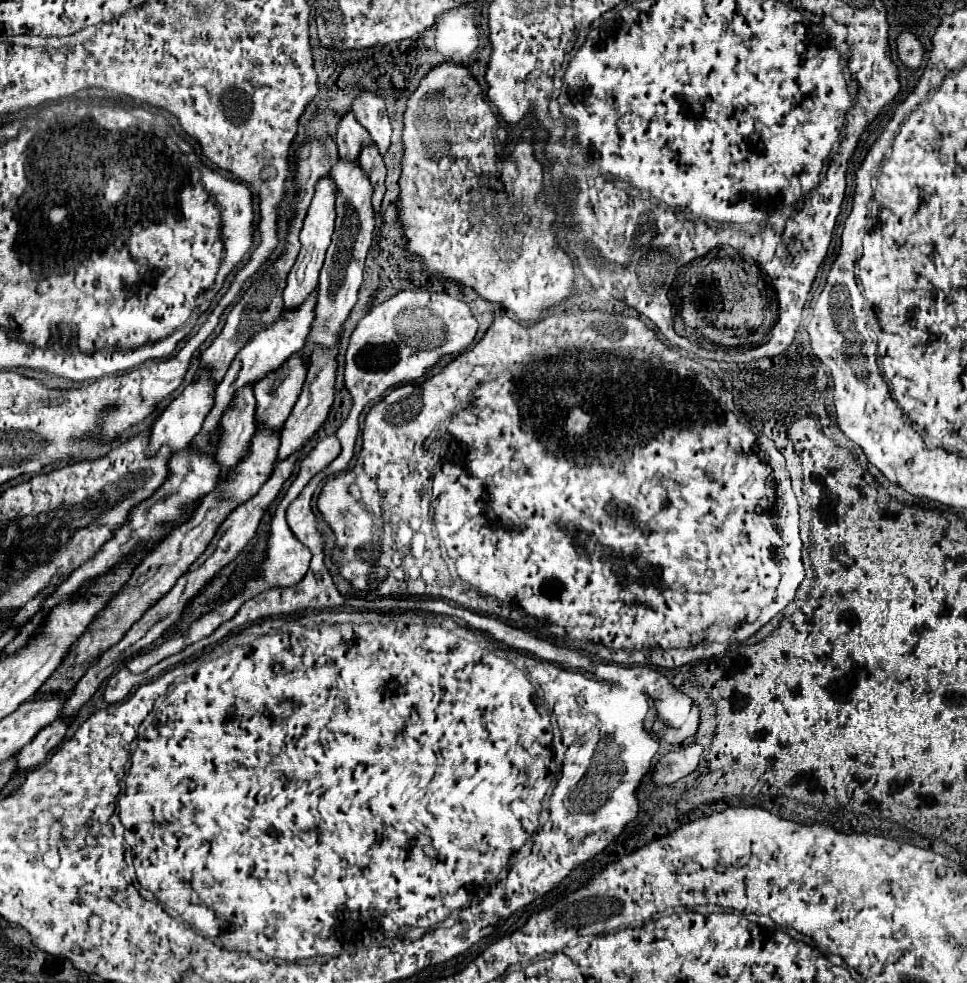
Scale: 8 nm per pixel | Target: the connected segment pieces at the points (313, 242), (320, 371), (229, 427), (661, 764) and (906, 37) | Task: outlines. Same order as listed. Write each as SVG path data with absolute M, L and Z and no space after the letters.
M326 174L316 182L316 192L314 192L312 204L308 208L304 228L300 232L302 248L300 248L300 254L296 258L296 264L292 266L292 270L288 274L288 286L284 288L284 308L300 306L318 284L318 274L320 274L320 268L324 264L324 254L330 246L332 222L336 222L336 206L332 206L332 198L336 198L336 186L332 186L332 178L328 178L328 174Z
M336 340L336 346L332 346L332 350L324 350L324 354L312 354L312 366L308 368L308 378L304 382L302 394L296 402L296 406L292 408L288 420L284 422L284 430L282 430L282 444L278 450L278 460L288 458L290 454L294 454L296 450L300 450L304 446L304 442L320 428L320 424L326 420L328 410L334 402L334 382L336 382L336 356L340 352L340 340Z
M244 386L240 394L232 400L232 406L224 410L224 434L222 434L222 444L218 448L216 460L220 462L222 470L226 472L230 466L238 464L244 454L248 454L250 440L254 436L254 410L256 410L256 398L254 398L254 388Z
M692 744L692 746L686 746L682 750L674 750L674 752L662 756L656 762L654 772L650 774L652 784L670 786L676 780L688 776L692 770L696 770L696 766L700 762L700 754L702 754L702 746Z
M902 32L896 40L898 44L898 56L900 60L912 68L912 70L918 70L922 66L922 60L924 60L924 44L918 40L916 34L912 32Z

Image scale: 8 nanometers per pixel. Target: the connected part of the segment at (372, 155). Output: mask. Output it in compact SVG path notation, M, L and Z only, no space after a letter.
M368 146L360 152L360 168L364 170L364 174L368 174L368 180L372 182L372 188L374 188L372 208L374 208L374 212L380 212L380 204L386 194L386 186L384 186L386 166L384 166L382 156L376 146Z

